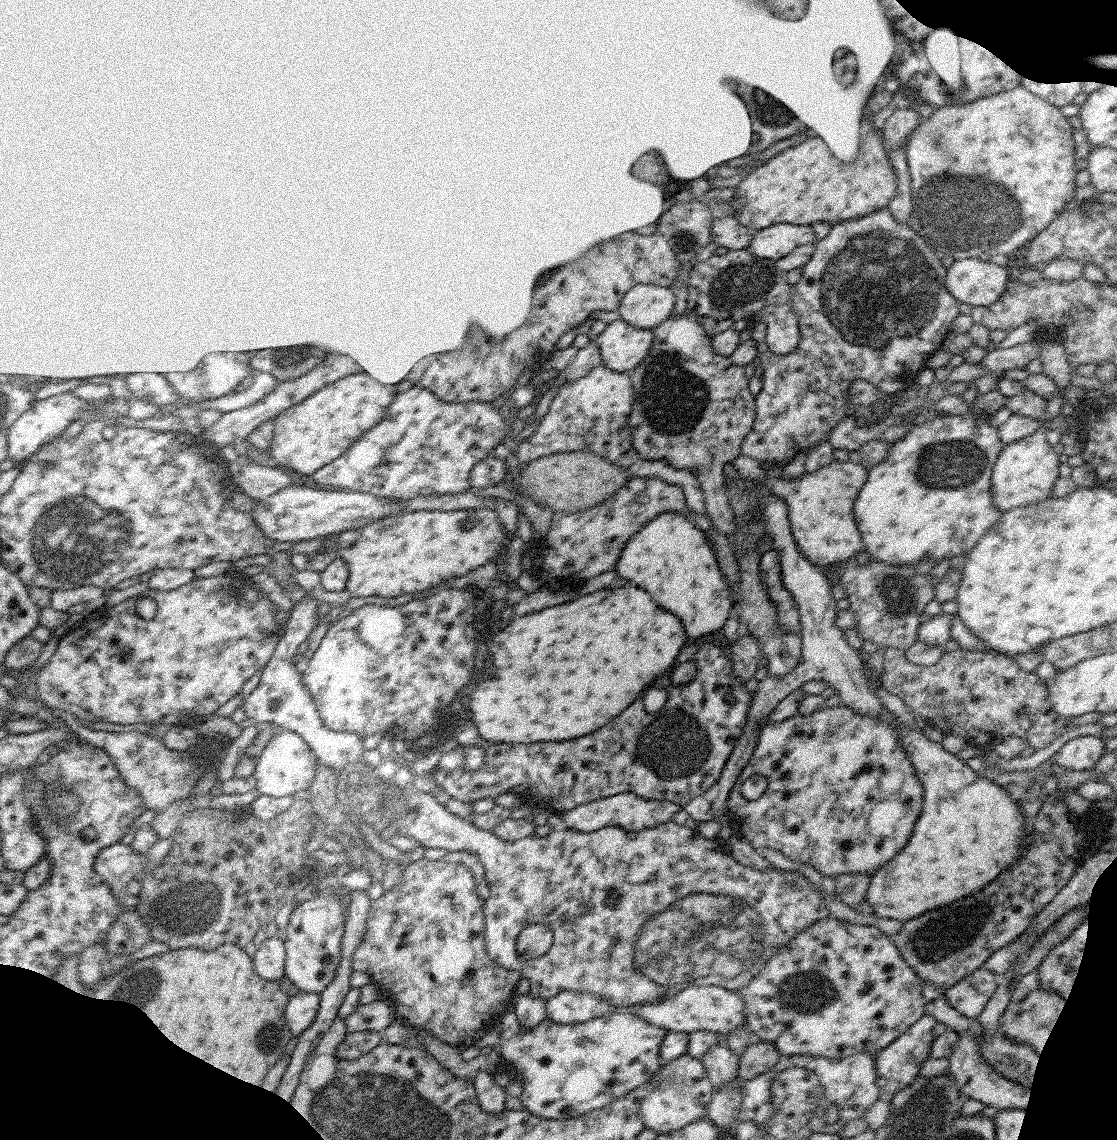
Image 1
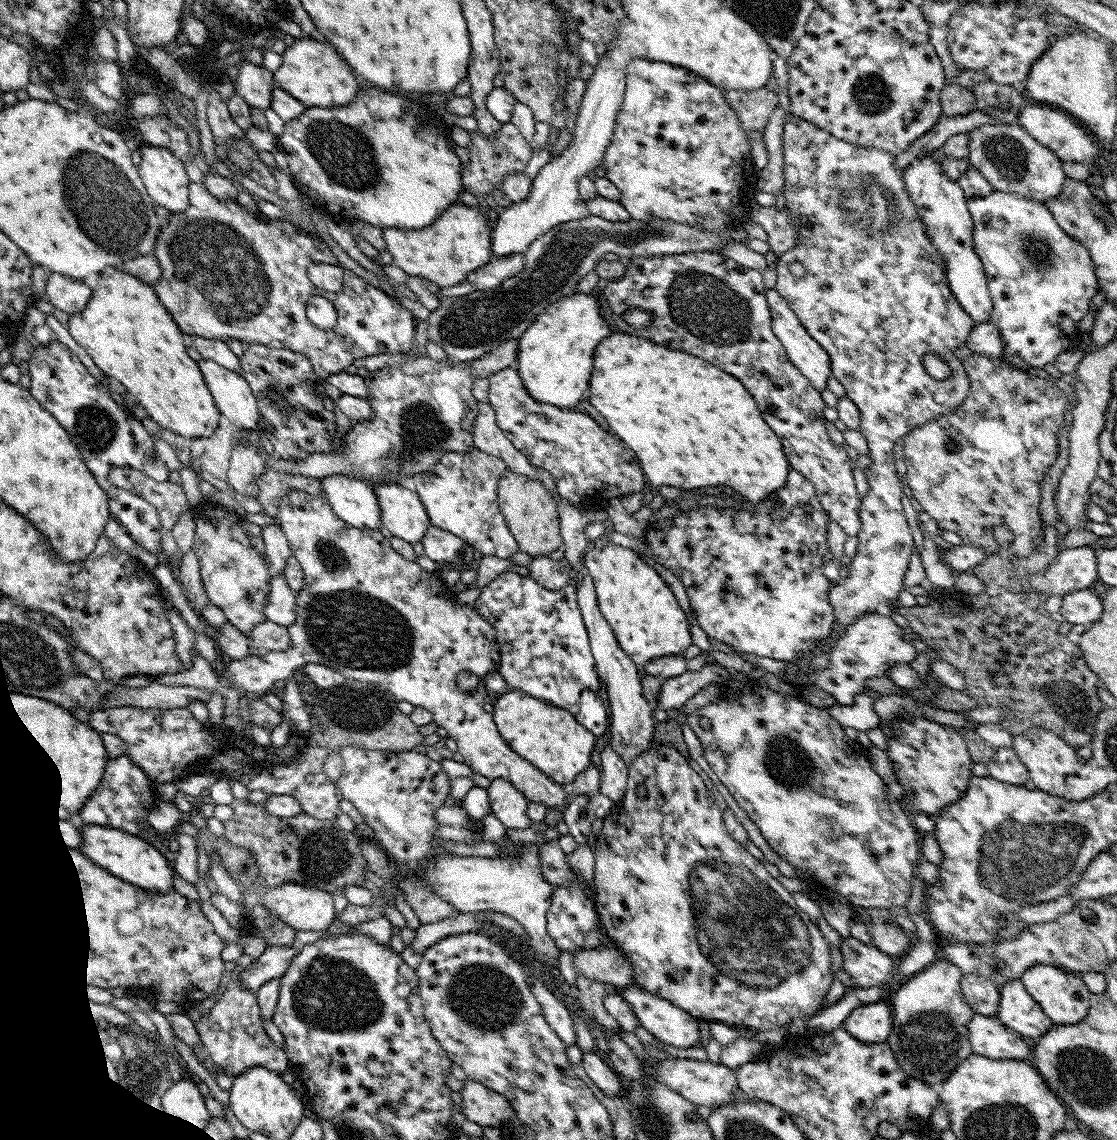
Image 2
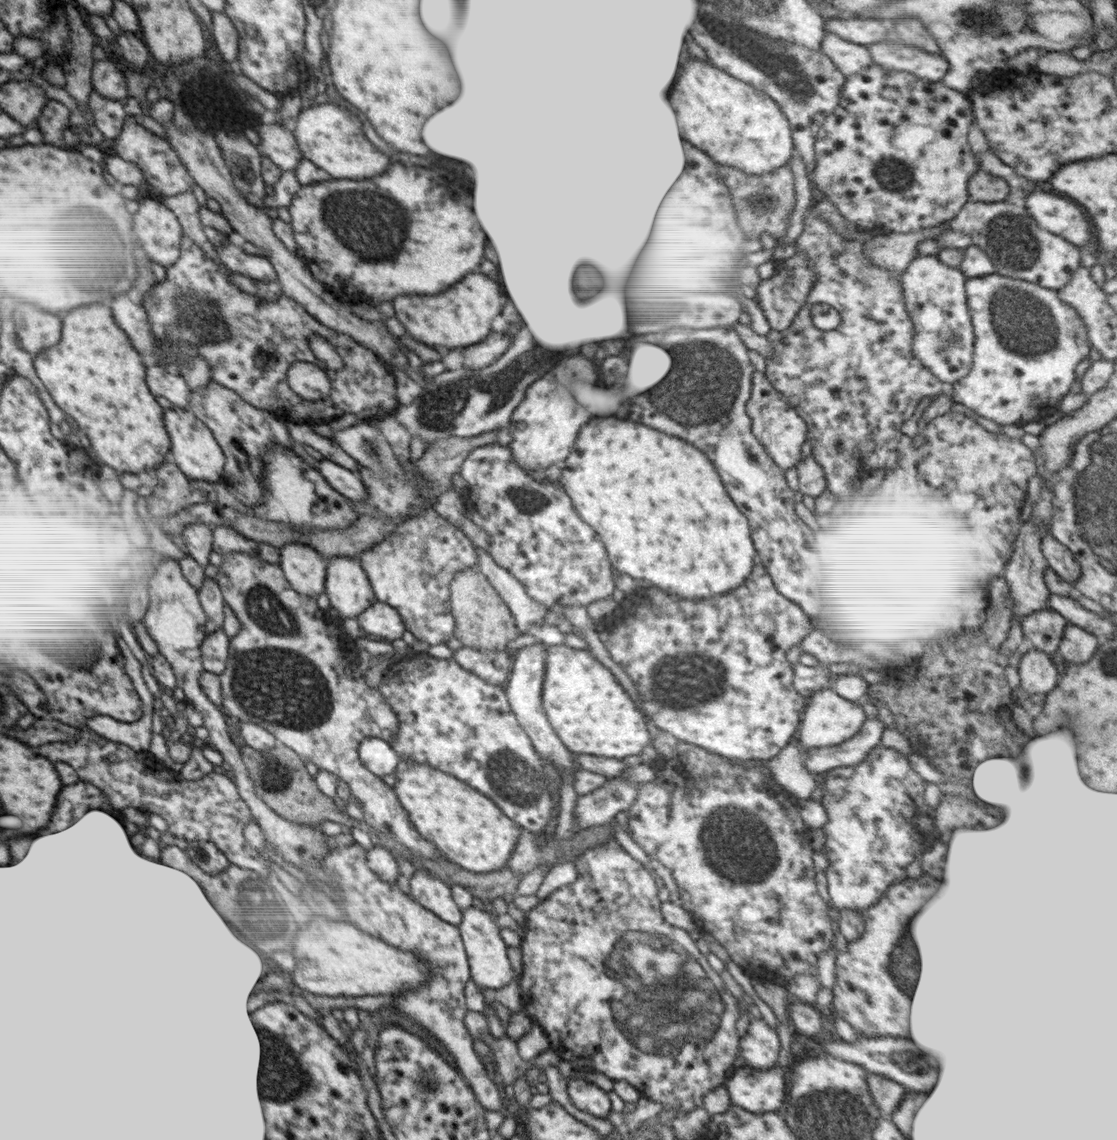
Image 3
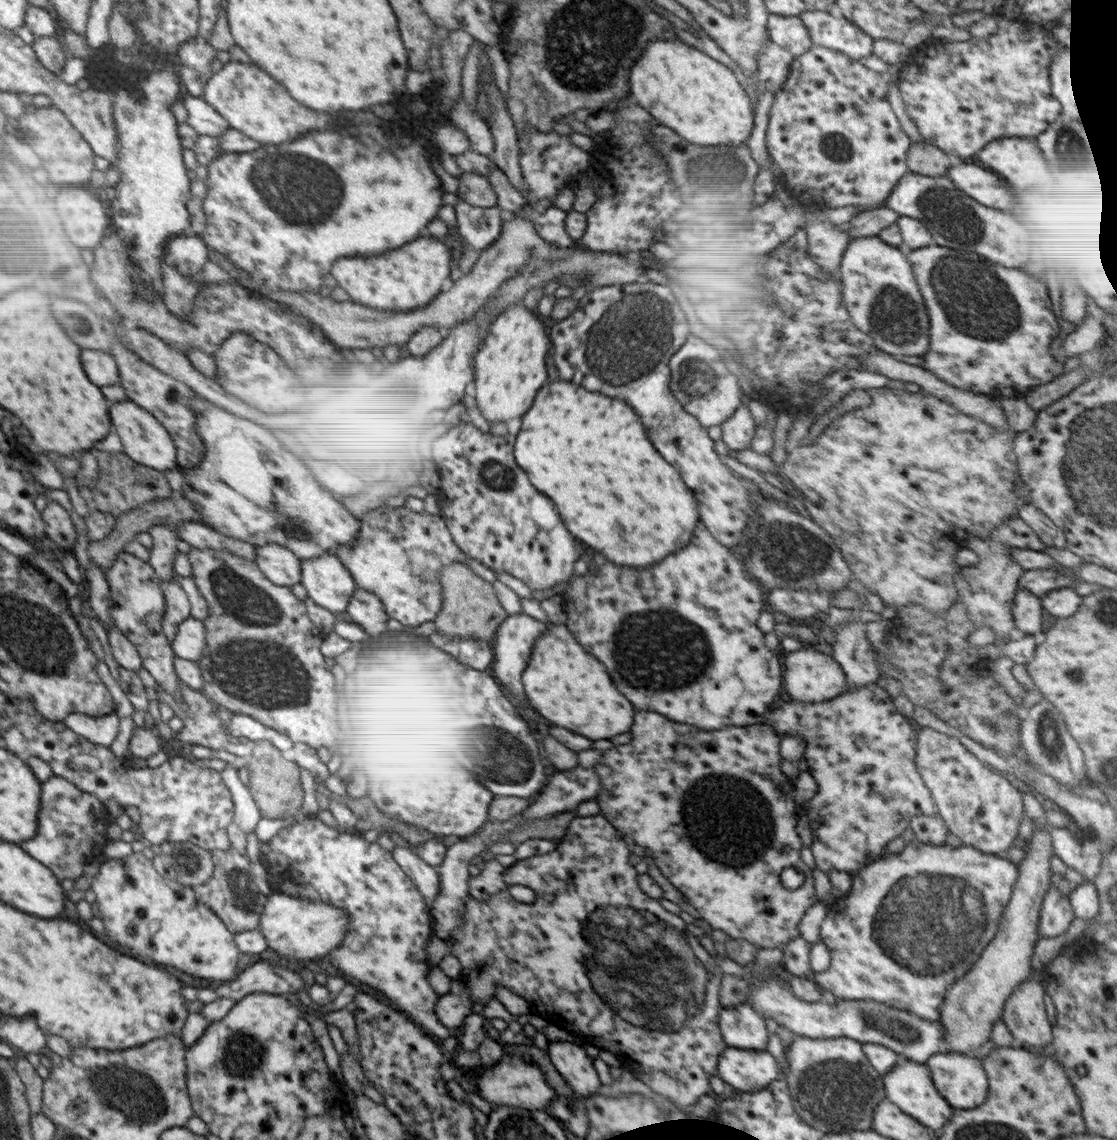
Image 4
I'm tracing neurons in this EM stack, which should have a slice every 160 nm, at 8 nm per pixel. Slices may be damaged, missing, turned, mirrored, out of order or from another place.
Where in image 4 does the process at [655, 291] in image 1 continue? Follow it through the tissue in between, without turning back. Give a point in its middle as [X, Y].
[281, 565]

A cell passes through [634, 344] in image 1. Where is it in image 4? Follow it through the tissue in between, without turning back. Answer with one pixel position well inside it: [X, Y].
[325, 578]

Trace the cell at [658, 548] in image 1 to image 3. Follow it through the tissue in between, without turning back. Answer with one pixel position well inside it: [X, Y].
[556, 408]

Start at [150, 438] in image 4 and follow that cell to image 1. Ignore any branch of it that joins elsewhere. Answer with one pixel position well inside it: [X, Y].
[775, 242]

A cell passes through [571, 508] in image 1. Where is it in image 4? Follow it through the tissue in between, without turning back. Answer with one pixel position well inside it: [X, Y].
[470, 608]

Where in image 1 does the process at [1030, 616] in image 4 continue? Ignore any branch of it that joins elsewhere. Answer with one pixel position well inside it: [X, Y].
[268, 962]

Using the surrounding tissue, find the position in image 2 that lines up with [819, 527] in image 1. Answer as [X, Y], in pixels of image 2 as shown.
[449, 254]

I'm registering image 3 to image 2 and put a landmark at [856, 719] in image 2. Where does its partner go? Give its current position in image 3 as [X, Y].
[805, 809]

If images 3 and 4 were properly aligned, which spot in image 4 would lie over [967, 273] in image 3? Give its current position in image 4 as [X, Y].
[907, 243]

